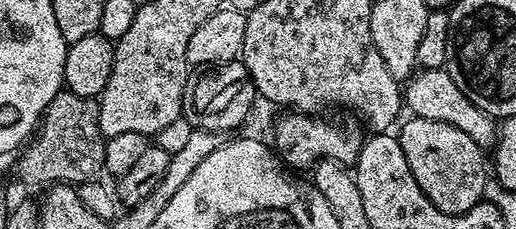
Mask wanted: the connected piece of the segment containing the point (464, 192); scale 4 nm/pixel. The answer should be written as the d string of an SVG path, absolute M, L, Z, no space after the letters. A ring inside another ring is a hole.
M412 116L411 121L402 122L403 130L397 136L401 143L401 151L405 151L405 159L409 159L409 171L413 171L413 179L417 179L417 187L425 191L425 195L441 211L446 213L464 213L484 200L483 192L489 180L489 161L485 158L485 150L465 131L457 131L457 127L449 127L449 123L437 123L433 119L421 119Z

